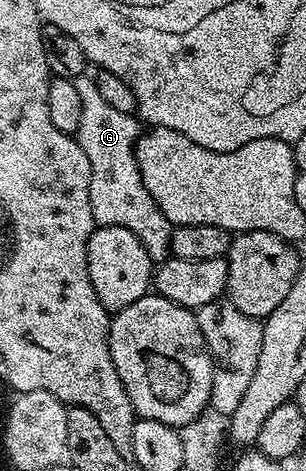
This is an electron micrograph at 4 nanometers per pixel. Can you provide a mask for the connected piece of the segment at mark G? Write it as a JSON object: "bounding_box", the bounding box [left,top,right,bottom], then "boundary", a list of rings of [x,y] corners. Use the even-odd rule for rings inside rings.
{"bounding_box":[74,80,172,259],"boundary":[[[95,80],[76,81],[78,95],[82,95],[82,123],[74,135],[90,159],[90,207],[97,226],[121,225],[126,231],[134,231],[154,259],[169,252],[172,244],[172,222],[162,215],[158,203],[150,199],[150,191],[142,183],[142,175],[136,158],[136,140],[142,125],[133,114],[117,111],[98,92]]]}

